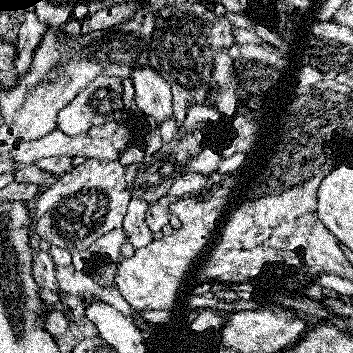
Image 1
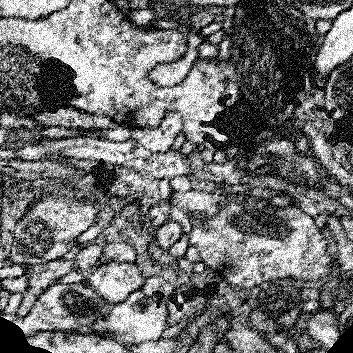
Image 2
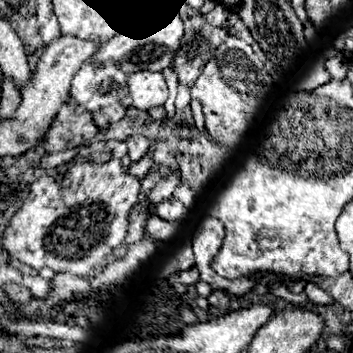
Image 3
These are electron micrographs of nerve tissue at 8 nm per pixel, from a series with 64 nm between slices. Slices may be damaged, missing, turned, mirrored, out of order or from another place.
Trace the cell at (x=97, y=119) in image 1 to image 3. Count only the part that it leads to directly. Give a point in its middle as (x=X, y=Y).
(x=100, y=86)

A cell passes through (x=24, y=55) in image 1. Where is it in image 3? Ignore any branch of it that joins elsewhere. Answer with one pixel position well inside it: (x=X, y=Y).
(x=50, y=28)

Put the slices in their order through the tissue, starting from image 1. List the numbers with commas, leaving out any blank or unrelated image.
1, 3, 2

